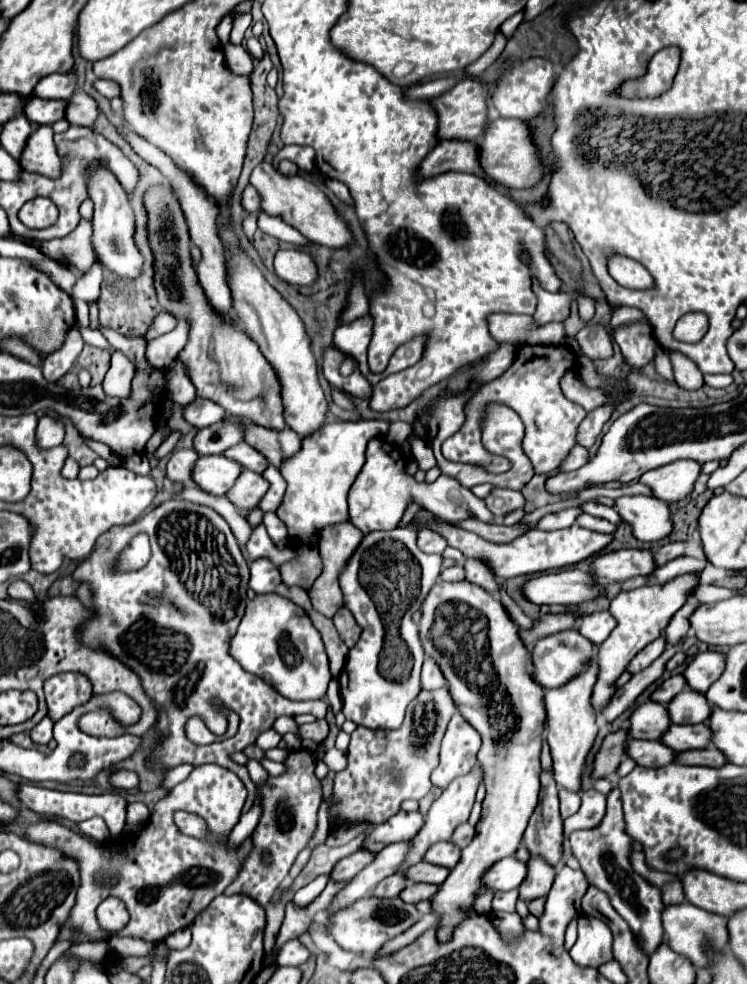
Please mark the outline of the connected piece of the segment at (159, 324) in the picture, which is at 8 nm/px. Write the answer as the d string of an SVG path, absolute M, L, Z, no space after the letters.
M161 312L161 314L157 314L157 318L155 318L151 330L147 332L147 340L153 340L153 338L165 334L165 332L171 332L175 326L177 326L177 318L175 318L173 314Z

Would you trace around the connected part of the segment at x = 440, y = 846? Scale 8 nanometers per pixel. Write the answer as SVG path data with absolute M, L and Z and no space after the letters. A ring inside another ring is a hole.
M435 842L435 846L431 846L427 850L423 860L431 862L435 866L453 868L459 862L459 854L461 854L461 850L455 844L451 844L451 842Z

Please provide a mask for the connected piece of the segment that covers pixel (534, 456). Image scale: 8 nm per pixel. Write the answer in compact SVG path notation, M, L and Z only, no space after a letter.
M549 346L549 356L535 354L531 348L517 348L515 352L515 362L513 366L495 378L493 382L481 386L471 400L465 406L465 424L461 426L461 432L457 432L453 438L443 442L443 456L451 462L461 462L461 464L475 464L481 466L483 470L491 474L501 474L509 470L509 462L505 458L497 458L491 452L483 448L481 442L477 442L481 434L481 418L487 402L503 402L509 408L513 408L525 424L525 438L523 438L523 452L531 460L535 474L547 474L559 468L561 460L567 456L567 452L575 446L575 434L587 412L567 400L561 394L559 382L567 372L575 370L575 356L573 350L567 346Z

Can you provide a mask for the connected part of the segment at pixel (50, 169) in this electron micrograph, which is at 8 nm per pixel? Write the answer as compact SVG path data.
M39 126L33 130L31 138L27 138L27 150L23 150L17 162L27 172L39 172L49 178L61 174L61 160L57 156L51 126Z

